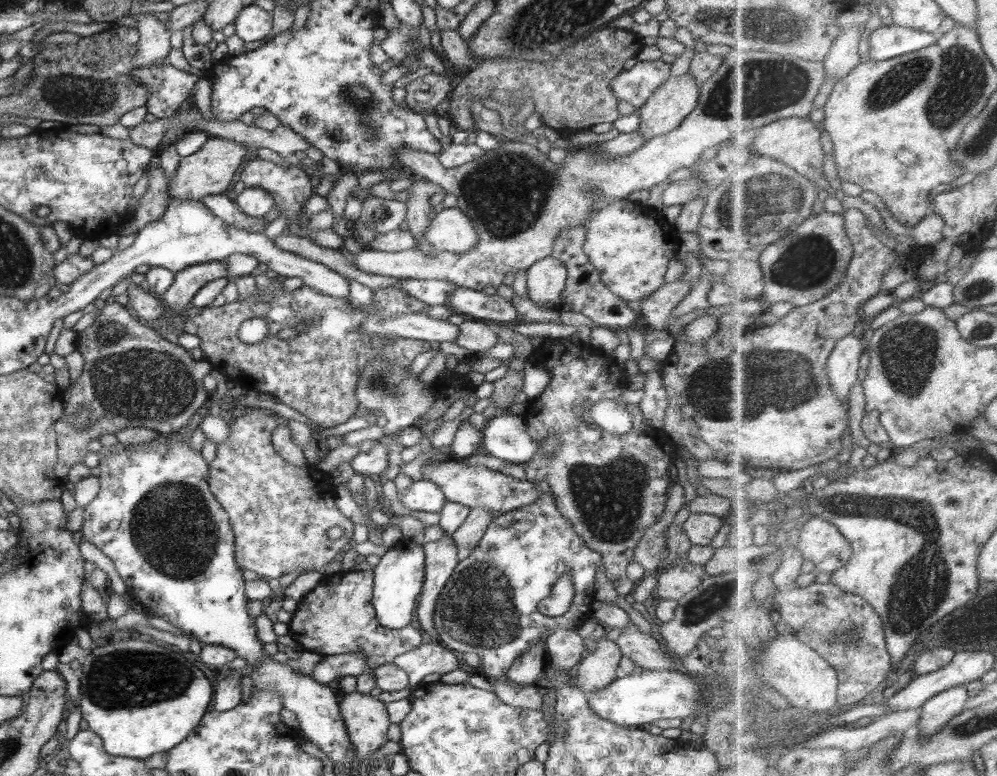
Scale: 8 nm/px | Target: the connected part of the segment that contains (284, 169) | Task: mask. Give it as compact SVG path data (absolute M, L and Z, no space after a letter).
M255 157L248 159L248 164L240 172L240 180L248 188L262 188L274 196L274 205L280 206L280 218L286 218L288 226L282 234L292 236L302 236L310 238L312 242L326 246L326 248L341 249L344 237L332 231L320 231L308 229L312 216L304 212L304 204L312 196L312 184L310 183L311 172L294 160L290 168L287 165L274 164L272 161L263 160Z

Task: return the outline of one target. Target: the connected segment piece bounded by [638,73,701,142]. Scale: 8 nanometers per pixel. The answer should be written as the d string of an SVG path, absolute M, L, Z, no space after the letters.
M692 74L670 76L638 110L641 120L638 131L645 141L678 128L683 118L698 106L700 94L697 79Z

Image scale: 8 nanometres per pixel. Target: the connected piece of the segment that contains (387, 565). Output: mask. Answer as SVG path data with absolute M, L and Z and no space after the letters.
M403 538L381 557L372 574L374 584L371 603L379 625L390 630L400 630L411 624L425 578L423 546Z

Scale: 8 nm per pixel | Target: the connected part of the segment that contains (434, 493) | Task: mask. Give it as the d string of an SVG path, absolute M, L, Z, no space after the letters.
M423 479L408 486L398 498L406 509L419 512L440 513L447 504L437 484Z

